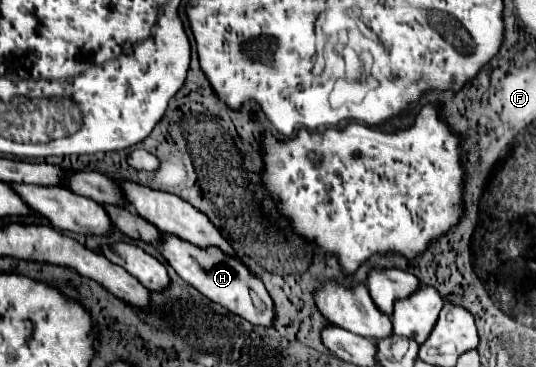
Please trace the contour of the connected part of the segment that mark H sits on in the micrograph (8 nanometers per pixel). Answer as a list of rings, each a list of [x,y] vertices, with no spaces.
[[[168,234],[164,238],[166,238],[166,242],[162,242],[164,246],[158,250],[168,260],[168,264],[180,274],[180,278],[184,282],[194,286],[208,300],[224,306],[228,312],[232,312],[236,316],[242,316],[244,320],[248,320],[254,326],[266,326],[266,328],[274,326],[274,318],[276,318],[274,302],[260,278],[254,278],[234,258],[226,258],[226,254],[218,254],[218,250],[202,250],[202,248],[190,246],[188,242],[182,242],[180,238],[174,238],[172,234]]]

